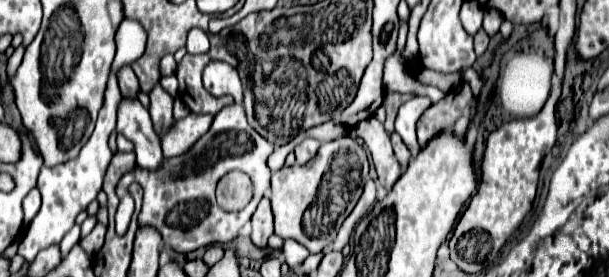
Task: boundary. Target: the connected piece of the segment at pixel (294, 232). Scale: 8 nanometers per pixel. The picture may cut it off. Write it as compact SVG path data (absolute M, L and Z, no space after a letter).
M338 142L336 144L324 144L318 152L318 156L312 158L306 165L300 166L295 164L291 167L284 166L280 168L278 172L274 172L271 176L270 186L270 202L272 202L272 212L274 212L274 232L280 236L280 238L294 238L296 242L304 244L312 254L314 252L320 252L324 246L328 246L334 238L332 234L316 234L316 236L308 236L302 228L302 216L306 212L306 208L314 202L314 198L318 196L318 186L310 186L306 188L306 180L312 180L318 176L318 180L322 180L324 172L326 172L326 166L330 166L330 158L334 158L334 150L338 152Z

